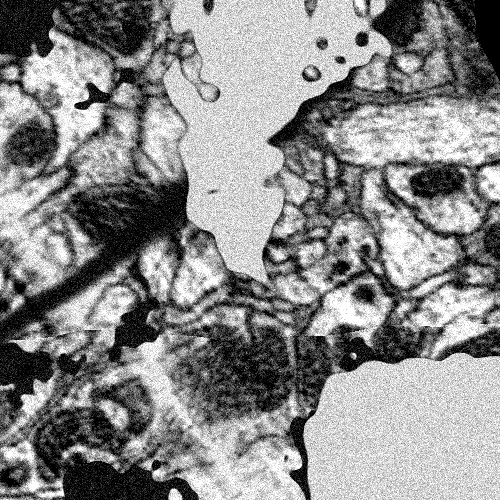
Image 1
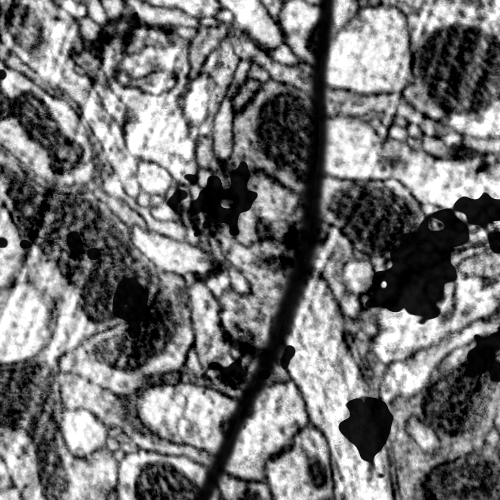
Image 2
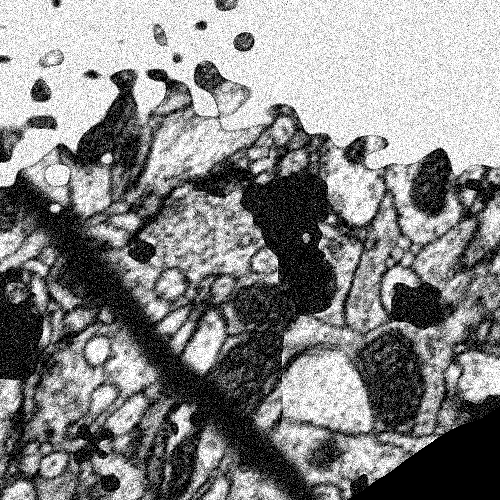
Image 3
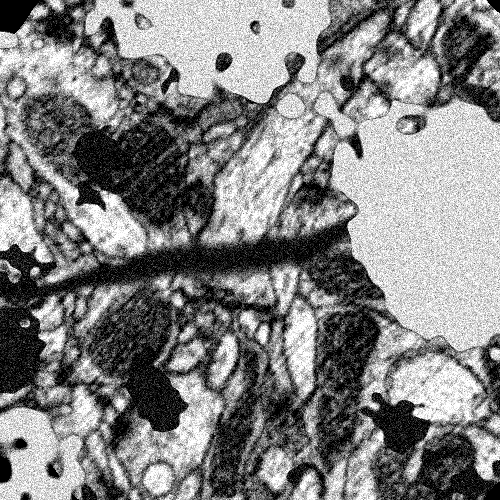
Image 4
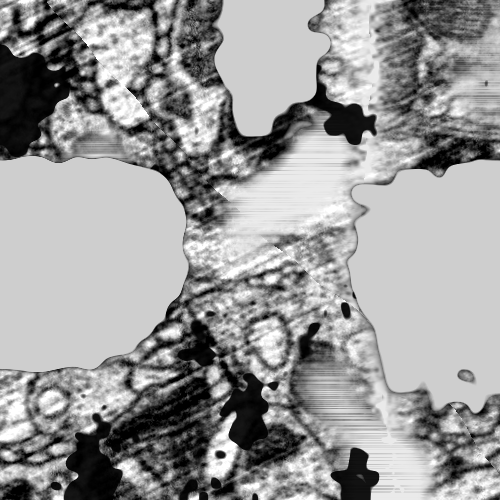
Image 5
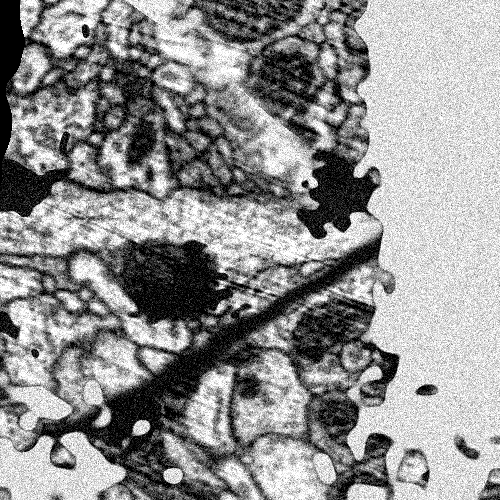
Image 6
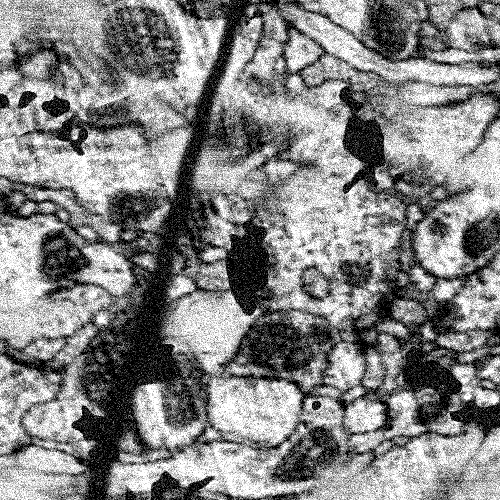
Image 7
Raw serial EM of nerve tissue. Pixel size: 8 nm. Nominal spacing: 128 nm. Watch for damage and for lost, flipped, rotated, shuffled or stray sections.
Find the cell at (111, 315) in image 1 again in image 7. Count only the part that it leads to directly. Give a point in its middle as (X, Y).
(10, 260)

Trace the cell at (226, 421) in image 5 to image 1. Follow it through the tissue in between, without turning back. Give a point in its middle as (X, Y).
(208, 263)

